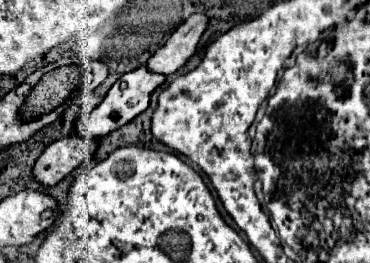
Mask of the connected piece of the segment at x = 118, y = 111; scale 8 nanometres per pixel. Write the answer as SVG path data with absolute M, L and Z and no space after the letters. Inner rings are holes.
M140 66L124 76L120 76L114 86L108 90L108 94L104 96L104 100L100 102L100 106L96 106L90 116L88 122L84 124L76 124L76 134L80 134L84 140L98 140L118 128L122 128L124 124L128 124L130 120L134 120L138 114L142 114L148 104L150 104L150 94L164 82L162 74L152 74L146 66Z

